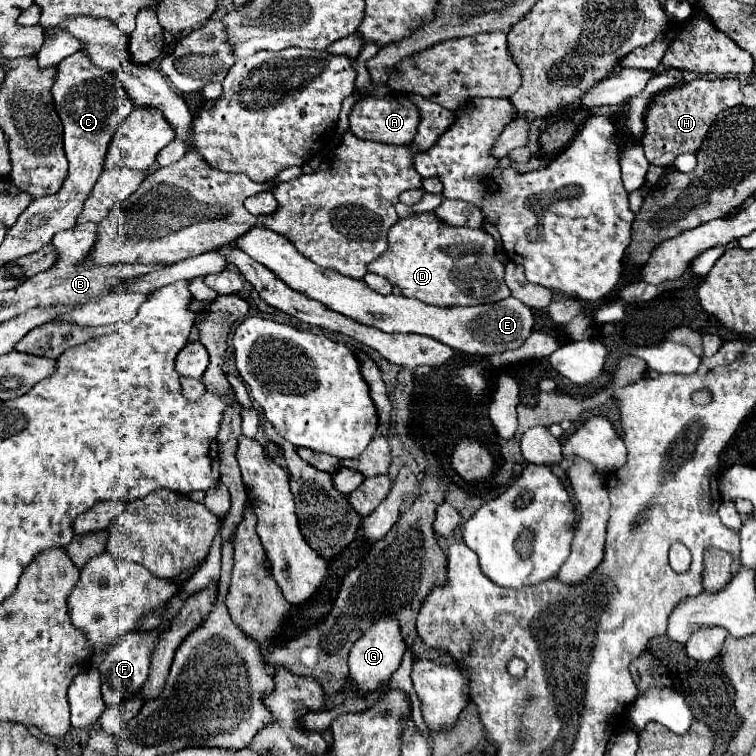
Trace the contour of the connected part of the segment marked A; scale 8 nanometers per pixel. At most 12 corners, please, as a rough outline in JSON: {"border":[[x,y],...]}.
{"border":[[364,98],[350,112],[354,136],[410,144],[420,114],[398,98]]}

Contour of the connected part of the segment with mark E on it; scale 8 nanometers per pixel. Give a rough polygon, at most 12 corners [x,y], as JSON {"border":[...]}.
{"border":[[250,228],[234,246],[290,288],[382,332],[426,334],[470,356],[520,348],[516,298],[440,308],[382,296]]}

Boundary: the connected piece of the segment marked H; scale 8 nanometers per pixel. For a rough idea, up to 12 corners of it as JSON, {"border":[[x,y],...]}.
{"border":[[738,78],[658,92],[640,144],[652,166],[696,154],[714,118],[738,106]]}

